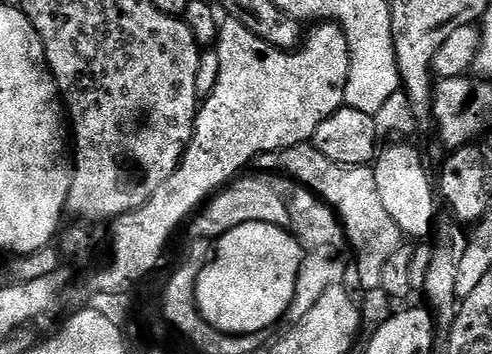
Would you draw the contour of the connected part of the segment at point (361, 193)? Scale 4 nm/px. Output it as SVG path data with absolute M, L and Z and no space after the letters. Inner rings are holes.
M302 143L298 147L261 155L256 161L256 167L262 171L278 171L274 173L302 183L326 202L342 222L346 242L352 252L353 266L354 263L358 266L361 290L363 292L379 290L384 264L388 257L392 257L392 253L396 253L398 248L403 246L404 236L396 221L392 221L388 209L384 209L384 204L380 201L373 166L340 165L336 161L328 161L328 157L324 157L324 153L320 153L310 143Z

